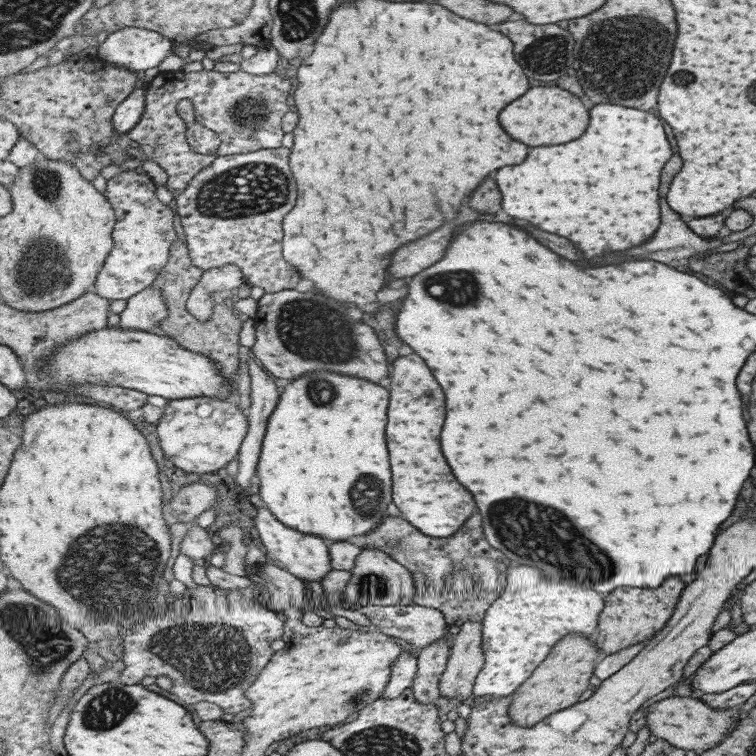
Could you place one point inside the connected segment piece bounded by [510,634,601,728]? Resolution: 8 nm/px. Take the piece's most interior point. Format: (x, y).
(559, 684)

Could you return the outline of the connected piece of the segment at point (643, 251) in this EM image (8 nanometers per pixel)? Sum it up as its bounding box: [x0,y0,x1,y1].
[627,208,725,262]

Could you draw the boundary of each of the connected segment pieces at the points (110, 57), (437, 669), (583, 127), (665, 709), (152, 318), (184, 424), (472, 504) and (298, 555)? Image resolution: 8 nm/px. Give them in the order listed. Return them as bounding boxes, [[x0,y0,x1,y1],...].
[[97,27,174,71],[413,625,461,704],[503,86,591,146],[647,694,741,755],[120,285,169,335],[156,396,249,476],[387,354,477,538],[254,507,334,583]]

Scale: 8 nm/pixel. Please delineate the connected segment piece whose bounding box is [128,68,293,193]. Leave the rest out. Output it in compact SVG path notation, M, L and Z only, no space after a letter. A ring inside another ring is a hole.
M214 68L203 69L198 72L183 72L181 70L159 73L147 88L147 111L142 122L136 128L128 132L128 138L137 142L141 151L151 161L154 161L166 172L168 179L166 187L176 193L185 190L204 169L211 166L211 163L218 156L229 156L245 154L263 149L277 149L283 146L285 130L283 130L283 118L291 112L289 98L293 96L293 80L283 74L283 68L269 75L255 75L249 71L222 73ZM181 99L192 101L195 110L195 120L205 125L210 130L217 132L220 136L221 146L219 152L213 155L206 155L197 152L187 141L187 124L181 120L177 106Z

